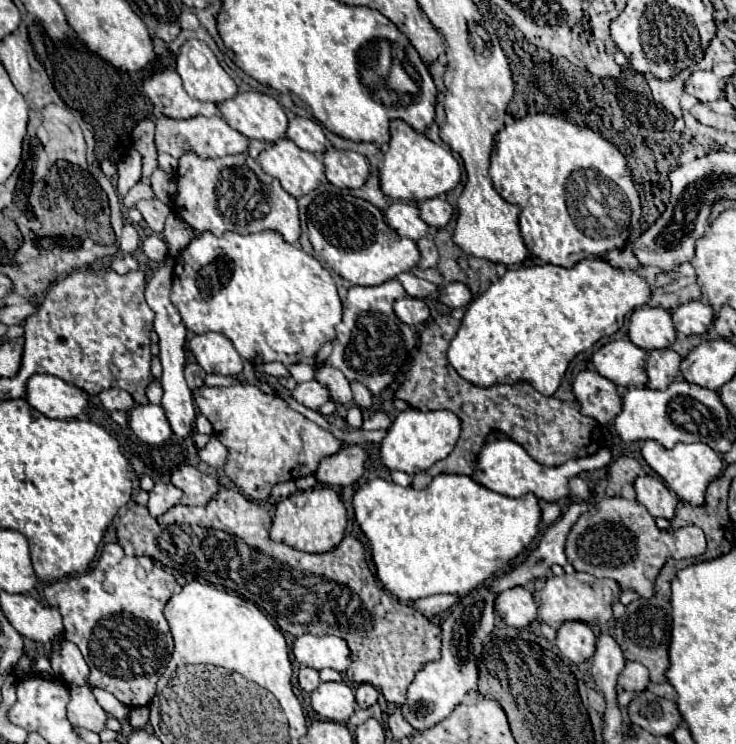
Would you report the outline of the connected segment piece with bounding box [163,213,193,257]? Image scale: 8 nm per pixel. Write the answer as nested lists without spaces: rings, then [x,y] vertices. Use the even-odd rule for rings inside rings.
[[[169,213],[167,221],[165,221],[163,235],[171,247],[171,257],[175,257],[181,249],[185,249],[189,245],[189,241],[193,239],[191,227],[185,225],[185,221],[179,221],[173,213]]]

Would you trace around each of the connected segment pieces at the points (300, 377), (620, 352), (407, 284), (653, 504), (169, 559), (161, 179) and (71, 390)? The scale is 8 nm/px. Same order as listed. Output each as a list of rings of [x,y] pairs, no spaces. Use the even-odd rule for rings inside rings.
[[[293,364],[289,366],[289,372],[297,382],[309,381],[315,377],[315,367],[312,364]]]
[[[611,341],[593,355],[593,365],[599,375],[615,385],[641,387],[647,383],[645,359],[647,351],[639,349],[631,341]]]
[[[405,271],[401,275],[397,275],[397,279],[401,281],[401,285],[405,287],[405,291],[411,295],[411,297],[417,297],[417,299],[425,299],[427,295],[435,293],[437,291],[437,285],[413,275],[411,271]]]
[[[637,477],[635,479],[637,501],[647,507],[653,517],[675,517],[675,507],[679,503],[677,495],[673,495],[661,479],[655,477]]]
[[[221,487],[207,505],[175,505],[161,517],[151,517],[149,509],[135,501],[129,503],[125,513],[117,521],[117,543],[125,549],[127,555],[145,555],[159,561],[163,567],[235,591],[237,595],[253,601],[261,611],[265,611],[281,631],[287,631],[295,637],[307,631],[313,635],[329,633],[345,639],[353,655],[351,665],[345,671],[347,679],[351,683],[371,683],[373,687],[379,687],[383,697],[395,705],[405,703],[405,693],[415,673],[423,667],[423,663],[439,659],[441,629],[411,605],[399,603],[377,585],[367,567],[365,549],[355,537],[345,537],[335,549],[327,553],[311,555],[287,547],[285,543],[271,541],[269,525],[269,513],[261,505],[249,501],[237,489]]]
[[[155,169],[153,175],[151,175],[151,187],[153,187],[153,193],[157,199],[161,201],[171,201],[173,193],[177,191],[177,183],[175,183],[175,177],[161,171],[161,169]]]
[[[33,375],[27,383],[27,403],[51,419],[71,419],[89,405],[89,395],[53,375]]]

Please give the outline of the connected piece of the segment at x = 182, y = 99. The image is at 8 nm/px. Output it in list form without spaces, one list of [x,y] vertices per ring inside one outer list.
[[[165,69],[151,75],[143,83],[143,93],[157,109],[173,119],[191,119],[195,115],[213,117],[217,113],[217,107],[213,103],[197,101],[185,93],[181,77],[175,69]]]

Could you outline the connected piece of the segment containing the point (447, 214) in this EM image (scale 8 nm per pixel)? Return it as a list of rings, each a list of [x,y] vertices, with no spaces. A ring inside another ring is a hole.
[[[433,197],[433,199],[425,199],[419,201],[419,211],[421,211],[421,219],[429,225],[429,227],[445,227],[453,215],[453,207],[441,199],[441,197]]]

